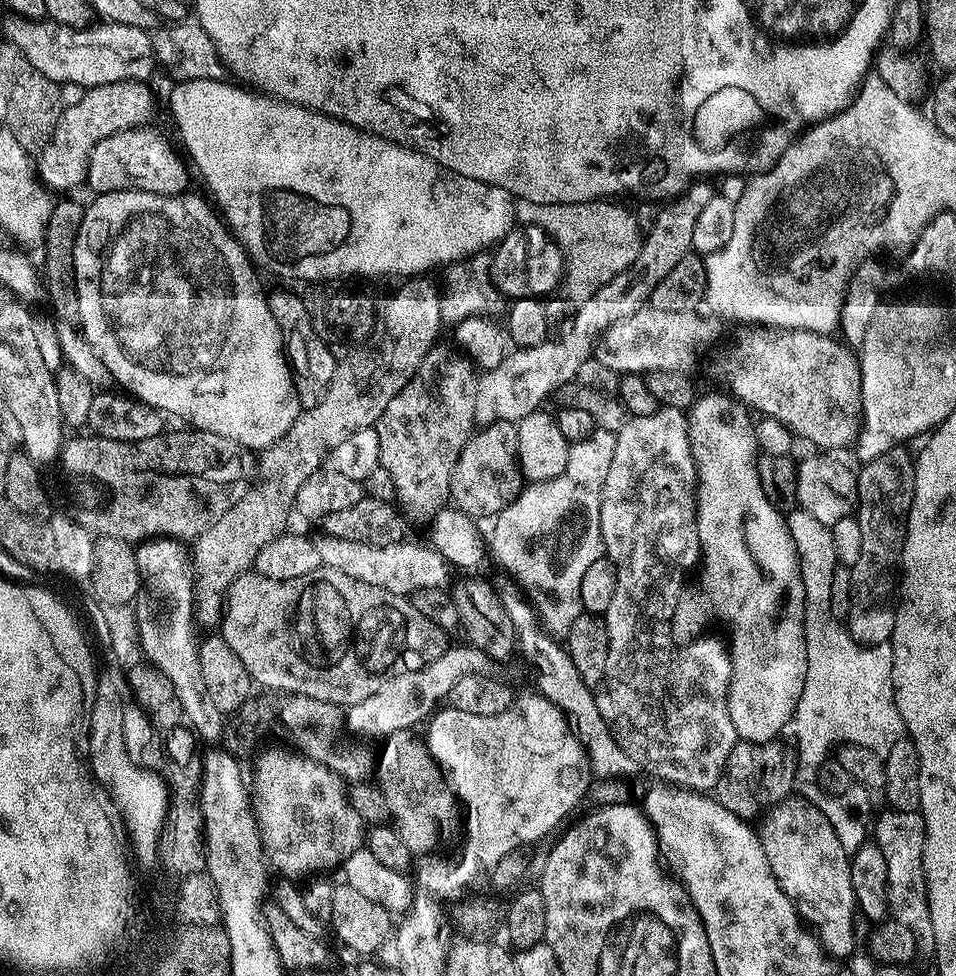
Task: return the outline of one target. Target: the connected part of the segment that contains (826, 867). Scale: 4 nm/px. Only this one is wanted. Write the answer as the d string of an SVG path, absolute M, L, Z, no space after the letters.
M803 798L784 800L771 809L762 823L764 826L759 827L758 835L778 886L790 897L822 950L833 959L843 960L854 950L858 921L849 852L842 850L828 819Z

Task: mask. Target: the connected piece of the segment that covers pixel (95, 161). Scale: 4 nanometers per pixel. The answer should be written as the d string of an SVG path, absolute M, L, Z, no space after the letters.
M151 127L131 128L122 130L118 134L110 134L110 138L102 138L98 146L90 154L88 163L87 187L93 188L93 193L103 194L105 192L149 192L159 196L178 196L189 191L188 170L180 158L181 153L175 152L171 144L164 136L151 132Z

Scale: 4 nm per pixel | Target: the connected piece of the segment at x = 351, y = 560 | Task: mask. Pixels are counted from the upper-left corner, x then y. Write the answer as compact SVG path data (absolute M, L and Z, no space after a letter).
M325 536L316 540L323 567L342 570L342 574L350 574L350 578L358 578L358 582L370 582L370 586L390 590L390 594L411 597L417 592L426 592L435 588L447 589L448 579L454 575L450 565L425 543L424 545L408 543L374 546Z

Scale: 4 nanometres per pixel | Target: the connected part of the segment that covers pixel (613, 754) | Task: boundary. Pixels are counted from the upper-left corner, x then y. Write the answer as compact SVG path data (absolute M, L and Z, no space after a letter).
M509 578L498 586L498 593L506 613L510 614L510 619L516 627L519 651L524 651L532 663L532 672L536 675L535 691L564 712L564 717L568 719L569 726L588 756L588 764L592 767L593 773L597 777L624 776L628 771L633 771L632 761L622 750L622 746L618 746L602 718L597 693L588 688L586 682L582 682L574 662L570 662L567 647L544 627L531 599L522 591L521 585L515 579Z

